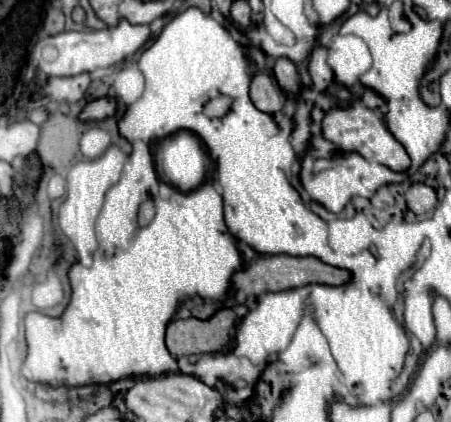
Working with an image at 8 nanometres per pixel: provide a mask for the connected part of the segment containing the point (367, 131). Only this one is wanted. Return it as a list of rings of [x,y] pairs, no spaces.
[[[362,101],[350,103],[350,107],[344,107],[344,109],[330,109],[322,121],[322,133],[328,141],[338,145],[342,151],[358,153],[366,159],[372,159],[380,165],[390,167],[392,171],[406,171],[410,167],[410,157],[406,149],[396,141],[396,137],[390,133],[386,123]]]

